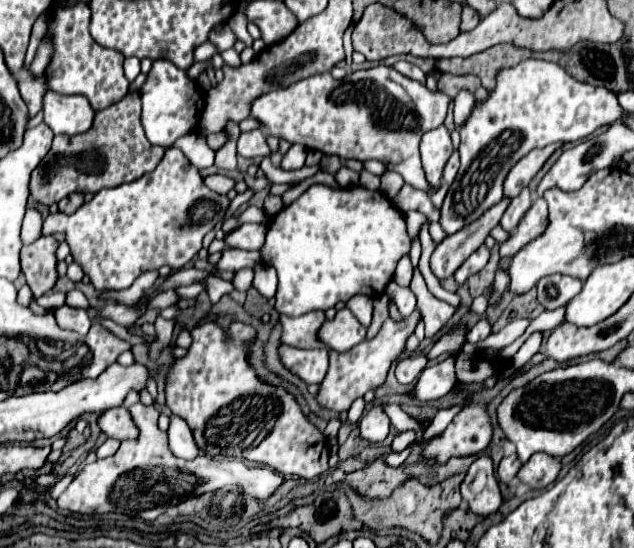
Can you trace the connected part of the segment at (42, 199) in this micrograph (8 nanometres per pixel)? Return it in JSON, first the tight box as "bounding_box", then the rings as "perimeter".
{"bounding_box":[31,91,165,213],"perimeter":[[[133,91],[119,103],[113,103],[113,107],[99,111],[89,131],[81,135],[55,135],[51,151],[31,175],[31,195],[43,205],[59,201],[61,211],[73,213],[85,201],[83,193],[97,193],[105,187],[131,183],[145,171],[153,171],[163,153],[165,149],[151,145],[145,139],[141,125],[141,97],[137,91]]]}

